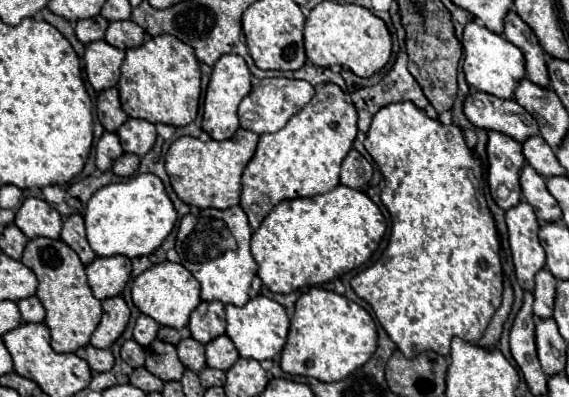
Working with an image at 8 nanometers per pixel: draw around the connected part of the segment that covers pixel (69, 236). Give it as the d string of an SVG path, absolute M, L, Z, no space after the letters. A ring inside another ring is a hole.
M74 213L74 215L70 215L70 217L66 219L60 239L78 253L78 257L80 257L80 261L82 261L84 265L90 265L90 263L96 259L96 253L92 251L88 239L86 239L82 215Z

